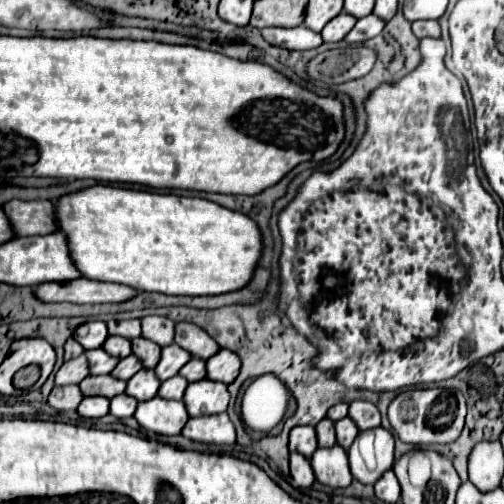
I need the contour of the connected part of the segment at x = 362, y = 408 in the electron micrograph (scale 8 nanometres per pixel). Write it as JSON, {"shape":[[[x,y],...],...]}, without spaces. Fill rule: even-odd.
{"shape":[[[362,400],[350,402],[348,416],[354,420],[358,430],[370,430],[370,428],[378,428],[380,426],[380,412],[370,402],[362,402]]]}

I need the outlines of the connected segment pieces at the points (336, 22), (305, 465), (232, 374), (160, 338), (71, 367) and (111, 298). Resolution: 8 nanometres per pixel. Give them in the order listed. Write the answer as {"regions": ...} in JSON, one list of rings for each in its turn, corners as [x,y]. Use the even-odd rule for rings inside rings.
{"regions":[[[[346,12],[338,14],[336,18],[332,18],[332,20],[324,26],[324,30],[322,30],[324,42],[340,42],[354,24],[356,24],[356,18],[354,18],[354,16],[346,14]]],[[[290,454],[290,474],[294,480],[294,488],[308,488],[314,482],[310,460],[302,458],[302,454]]],[[[220,348],[212,358],[206,360],[206,370],[208,370],[206,378],[218,380],[224,384],[232,384],[240,370],[240,358],[234,352]]],[[[146,316],[142,318],[142,336],[158,346],[168,346],[174,342],[174,322],[164,316]]],[[[82,354],[62,364],[62,368],[56,372],[56,386],[80,384],[86,376],[88,376],[88,362],[86,362],[86,356]]],[[[76,278],[70,282],[46,282],[34,288],[34,296],[42,302],[72,302],[72,304],[102,304],[124,302],[138,294],[138,290],[112,282],[98,282],[90,278]]]]}

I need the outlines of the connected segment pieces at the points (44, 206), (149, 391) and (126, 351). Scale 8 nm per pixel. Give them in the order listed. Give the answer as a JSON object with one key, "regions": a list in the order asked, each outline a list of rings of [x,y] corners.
{"regions":[[[[10,200],[2,206],[14,236],[36,236],[54,232],[54,202]]],[[[140,370],[136,372],[130,380],[128,380],[128,386],[126,386],[126,394],[136,398],[136,400],[150,400],[156,396],[160,388],[160,380],[154,376],[154,370]]],[[[108,336],[104,346],[102,346],[110,356],[116,356],[116,358],[126,358],[132,354],[130,350],[130,340],[122,338],[122,336]]]]}

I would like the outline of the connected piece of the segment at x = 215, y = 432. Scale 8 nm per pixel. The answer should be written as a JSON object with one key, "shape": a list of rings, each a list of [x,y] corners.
{"shape":[[[226,412],[214,416],[190,418],[182,430],[182,436],[196,442],[220,444],[220,446],[232,446],[236,442],[236,432]]]}

